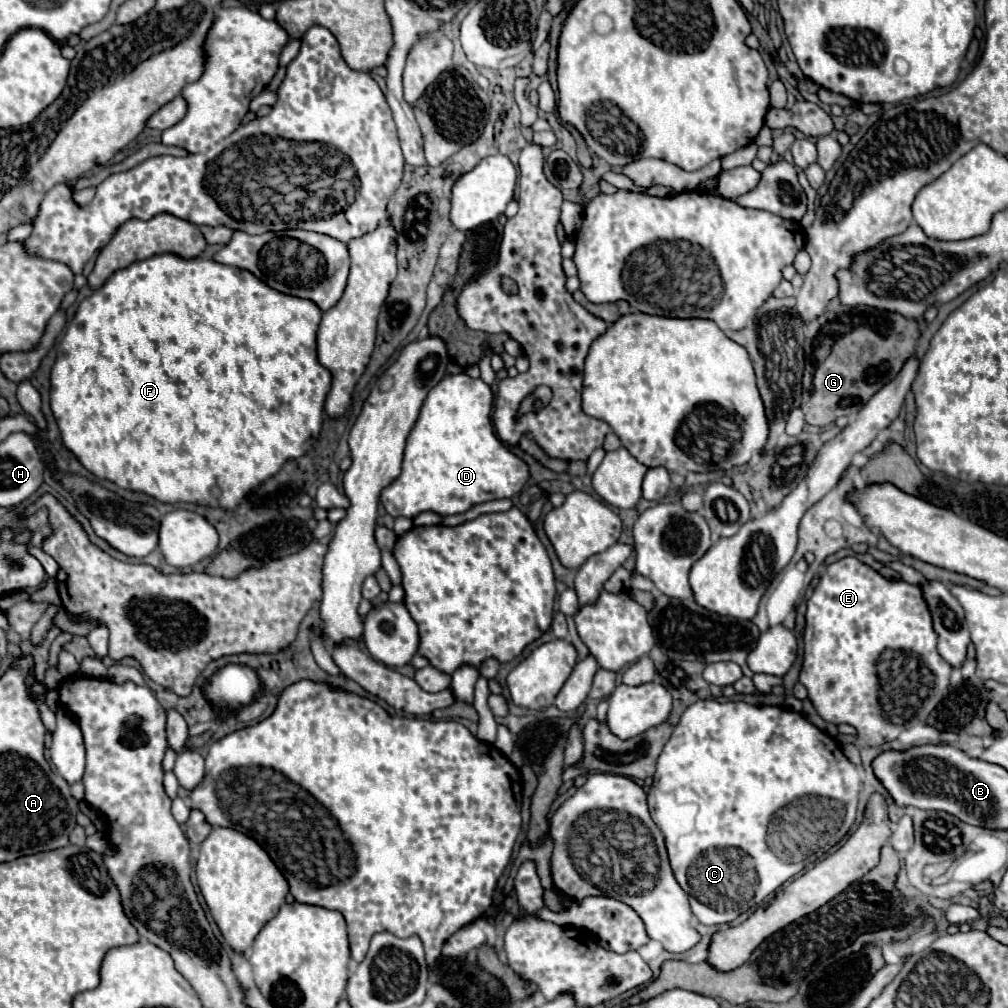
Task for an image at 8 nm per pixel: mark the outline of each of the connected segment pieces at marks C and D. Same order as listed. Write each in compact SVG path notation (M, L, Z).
M703 699L687 707L671 739L665 743L663 753L657 759L655 787L651 785L647 799L651 817L663 833L675 879L689 895L693 915L703 925L719 925L733 921L749 907L763 901L779 885L803 871L805 865L819 861L833 845L837 845L855 823L859 787L857 769L843 755L839 743L817 729L801 713L779 709L777 705L757 707L743 701L719 703L715 699Z
M465 371L455 375L445 375L429 391L421 407L419 419L407 437L401 475L381 491L381 503L391 517L413 519L421 511L433 511L439 515L455 515L455 513L467 511L469 507L477 503L513 497L523 489L525 481L529 479L527 465L517 455L513 455L507 449L507 445L501 439L497 439L497 435L493 433L491 401L493 401L491 387L485 385L481 379L469 377Z

